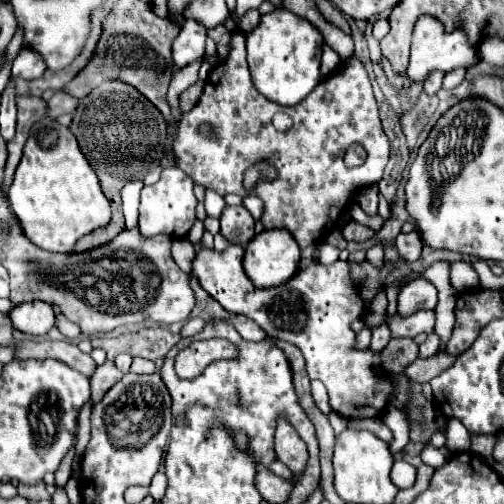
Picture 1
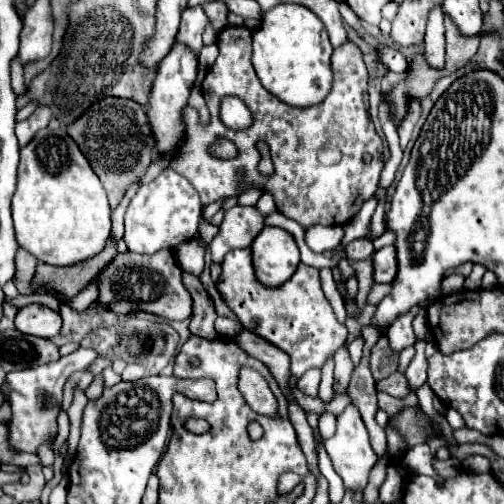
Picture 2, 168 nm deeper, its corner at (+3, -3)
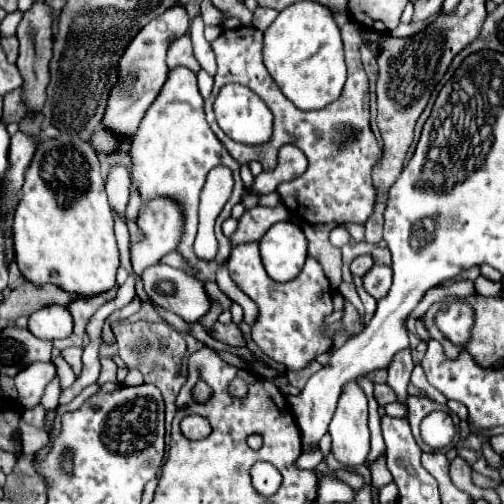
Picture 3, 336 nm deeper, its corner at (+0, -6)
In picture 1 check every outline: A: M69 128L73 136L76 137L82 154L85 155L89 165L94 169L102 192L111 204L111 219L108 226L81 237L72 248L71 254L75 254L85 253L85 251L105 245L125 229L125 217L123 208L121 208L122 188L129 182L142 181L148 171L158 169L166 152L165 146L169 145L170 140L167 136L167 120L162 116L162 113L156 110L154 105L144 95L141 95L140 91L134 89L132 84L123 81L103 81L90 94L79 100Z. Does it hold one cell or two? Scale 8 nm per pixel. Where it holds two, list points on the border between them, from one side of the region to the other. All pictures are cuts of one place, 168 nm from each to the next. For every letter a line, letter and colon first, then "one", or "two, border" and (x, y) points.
A: one

